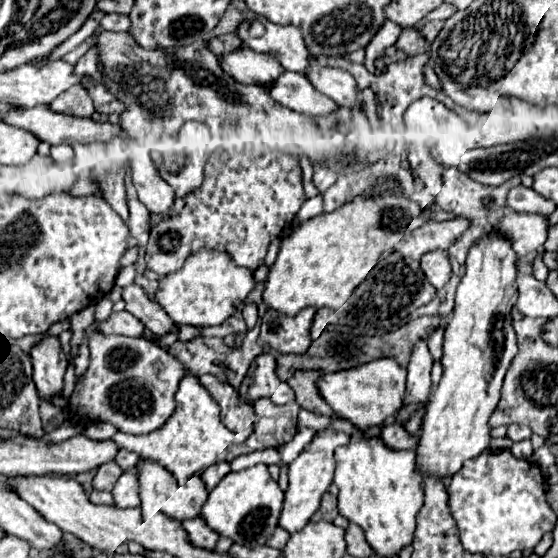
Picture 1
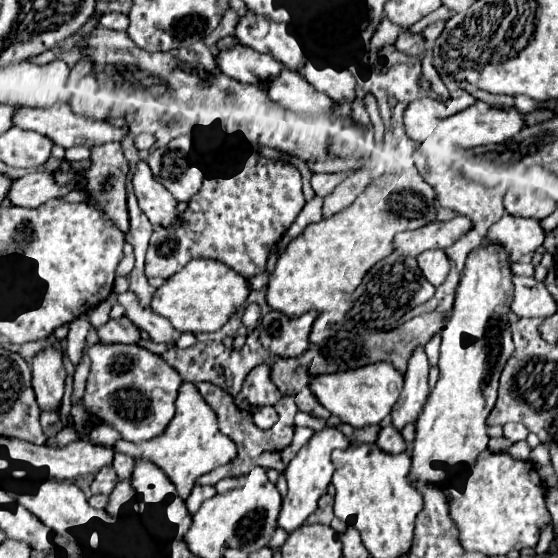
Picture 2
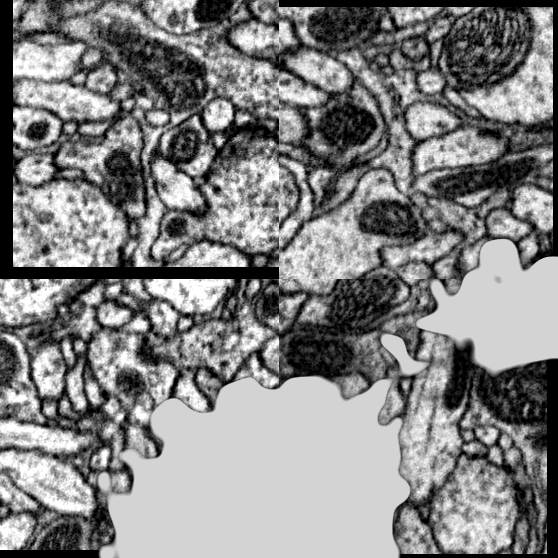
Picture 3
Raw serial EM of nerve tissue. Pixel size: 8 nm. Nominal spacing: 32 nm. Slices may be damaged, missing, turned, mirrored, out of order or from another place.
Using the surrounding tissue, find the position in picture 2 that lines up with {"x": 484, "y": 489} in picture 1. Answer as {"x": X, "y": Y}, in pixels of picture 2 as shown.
{"x": 482, "y": 490}

